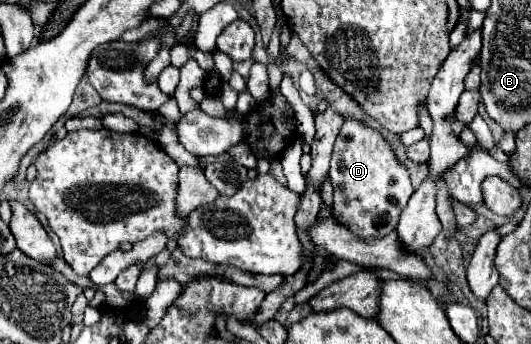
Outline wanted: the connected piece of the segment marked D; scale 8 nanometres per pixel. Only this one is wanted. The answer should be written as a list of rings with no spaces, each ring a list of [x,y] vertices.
[[[347,119],[337,135],[329,179],[335,189],[333,215],[339,223],[355,235],[383,237],[397,227],[399,215],[413,195],[409,169],[395,157],[391,145],[379,131],[367,127],[363,121]]]

